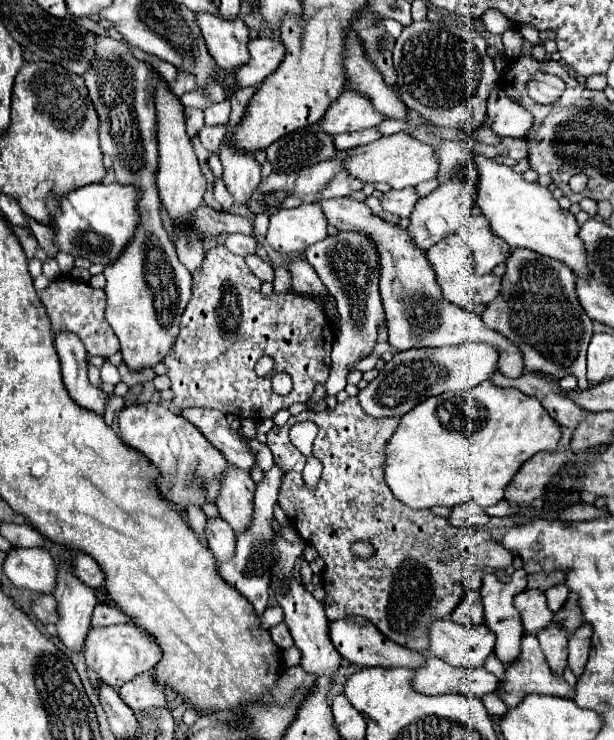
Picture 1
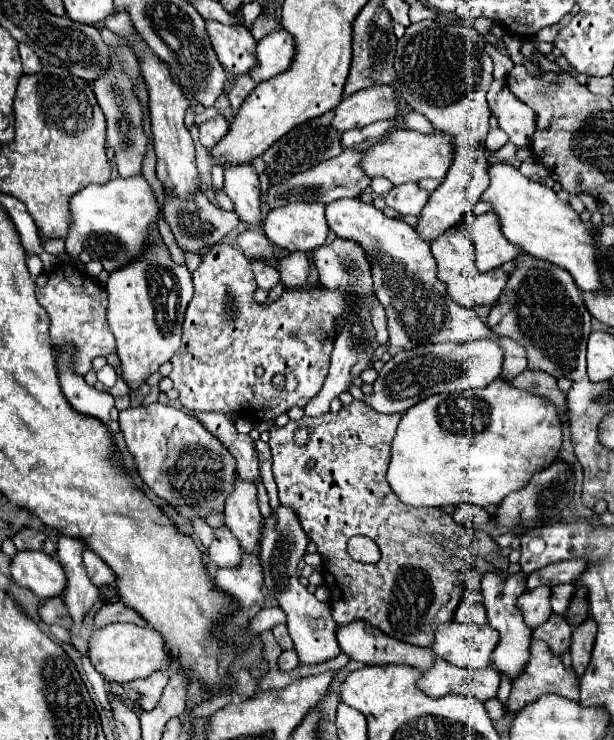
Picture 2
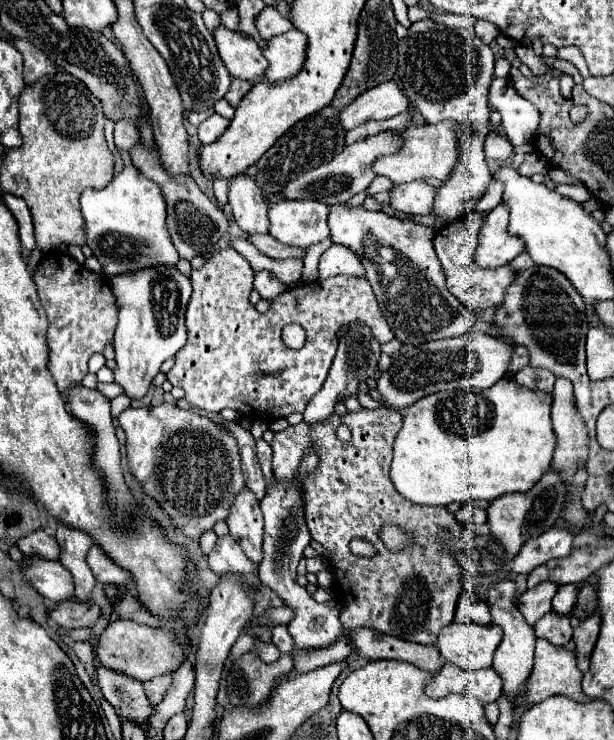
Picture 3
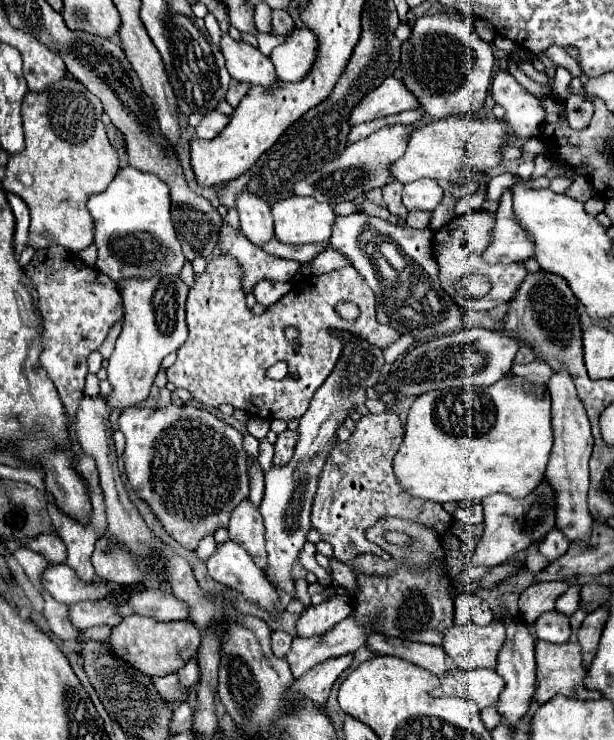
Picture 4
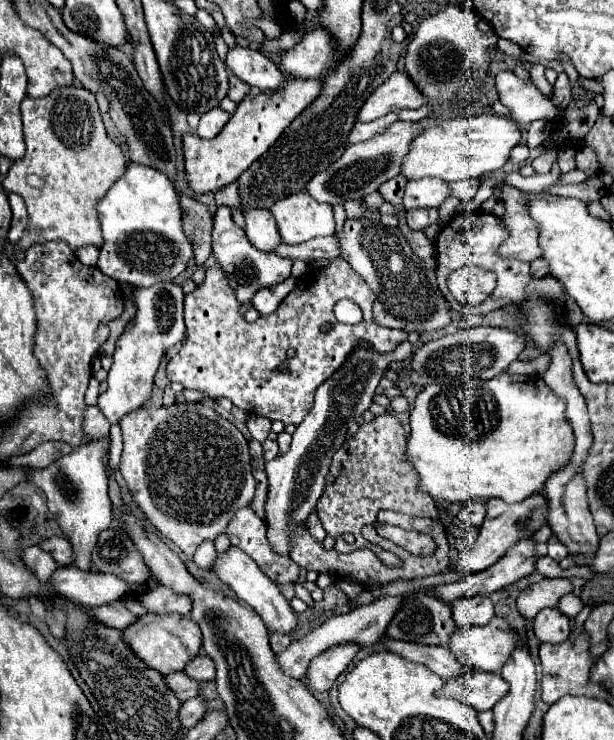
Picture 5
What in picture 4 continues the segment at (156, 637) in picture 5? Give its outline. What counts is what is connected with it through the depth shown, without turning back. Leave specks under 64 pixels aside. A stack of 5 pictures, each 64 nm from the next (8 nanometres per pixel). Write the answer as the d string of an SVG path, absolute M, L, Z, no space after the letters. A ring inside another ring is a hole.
M138 614L124 618L122 624L118 624L110 634L110 646L114 648L114 654L152 678L180 670L198 652L200 640L202 634L190 620L156 622L154 618L146 618Z

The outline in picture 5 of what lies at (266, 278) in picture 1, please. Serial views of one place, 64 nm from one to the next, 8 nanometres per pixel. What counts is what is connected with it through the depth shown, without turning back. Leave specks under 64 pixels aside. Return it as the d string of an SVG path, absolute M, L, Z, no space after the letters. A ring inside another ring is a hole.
M290 276L288 280L284 280L282 284L276 284L272 288L262 288L262 292L256 292L254 300L252 300L252 306L258 310L260 316L268 316L272 314L280 302L294 290L296 286L296 278Z

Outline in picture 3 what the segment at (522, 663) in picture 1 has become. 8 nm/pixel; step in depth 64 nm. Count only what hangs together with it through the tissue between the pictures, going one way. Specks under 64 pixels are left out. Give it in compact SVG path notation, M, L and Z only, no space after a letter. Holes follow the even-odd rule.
M536 640L536 656L534 656L534 670L528 678L526 696L522 696L518 708L524 708L528 704L538 704L540 700L546 700L554 694L568 696L576 702L586 702L588 696L582 692L582 674L576 666L576 654L564 646L554 646L548 640Z

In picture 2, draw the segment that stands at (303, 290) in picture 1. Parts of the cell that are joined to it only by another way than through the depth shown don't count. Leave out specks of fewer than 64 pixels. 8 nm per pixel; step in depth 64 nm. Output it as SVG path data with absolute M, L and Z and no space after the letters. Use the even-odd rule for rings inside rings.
M294 252L282 260L278 260L276 270L280 272L282 284L286 288L300 288L308 284L308 260L304 252Z

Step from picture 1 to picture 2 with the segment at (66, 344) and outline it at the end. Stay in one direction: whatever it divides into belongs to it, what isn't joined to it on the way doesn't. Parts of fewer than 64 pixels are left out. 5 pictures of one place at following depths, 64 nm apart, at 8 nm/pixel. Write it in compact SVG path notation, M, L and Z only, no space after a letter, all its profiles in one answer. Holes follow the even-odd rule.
M66 366L66 370L58 368L58 374L60 374L60 388L62 388L68 404L76 412L80 412L84 416L92 416L108 428L114 398L110 394L96 390L94 386L88 386L84 382L84 378L72 376L72 368L68 368L68 366Z

